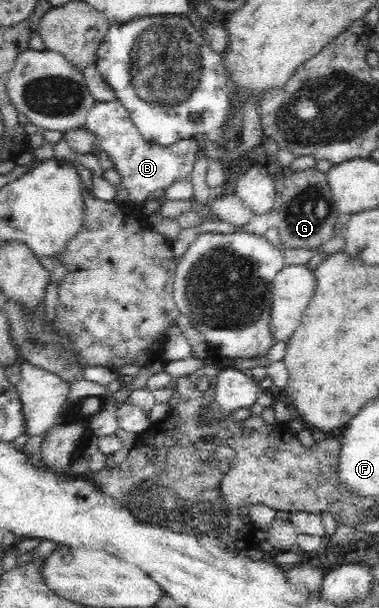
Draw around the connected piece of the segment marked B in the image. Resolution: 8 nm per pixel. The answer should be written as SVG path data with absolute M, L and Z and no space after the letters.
M117 99L108 102L96 102L90 109L90 112L88 112L85 128L91 131L96 140L98 140L98 145L100 145L102 151L105 151L106 155L110 158L114 170L122 178L122 186L126 189L132 205L134 203L142 205L144 197L149 197L156 190L166 190L176 181L189 178L193 171L197 152L199 151L199 142L193 138L178 141L178 143L168 148L151 145L148 141L144 140L141 131L135 128L135 124L132 123L127 109Z

